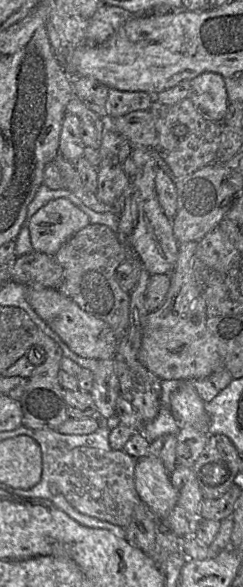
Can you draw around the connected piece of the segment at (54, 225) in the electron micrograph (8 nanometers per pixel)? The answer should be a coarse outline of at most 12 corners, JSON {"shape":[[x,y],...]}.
{"shape":[[51,200],[27,225],[33,251],[53,255],[89,224],[70,200]]}

